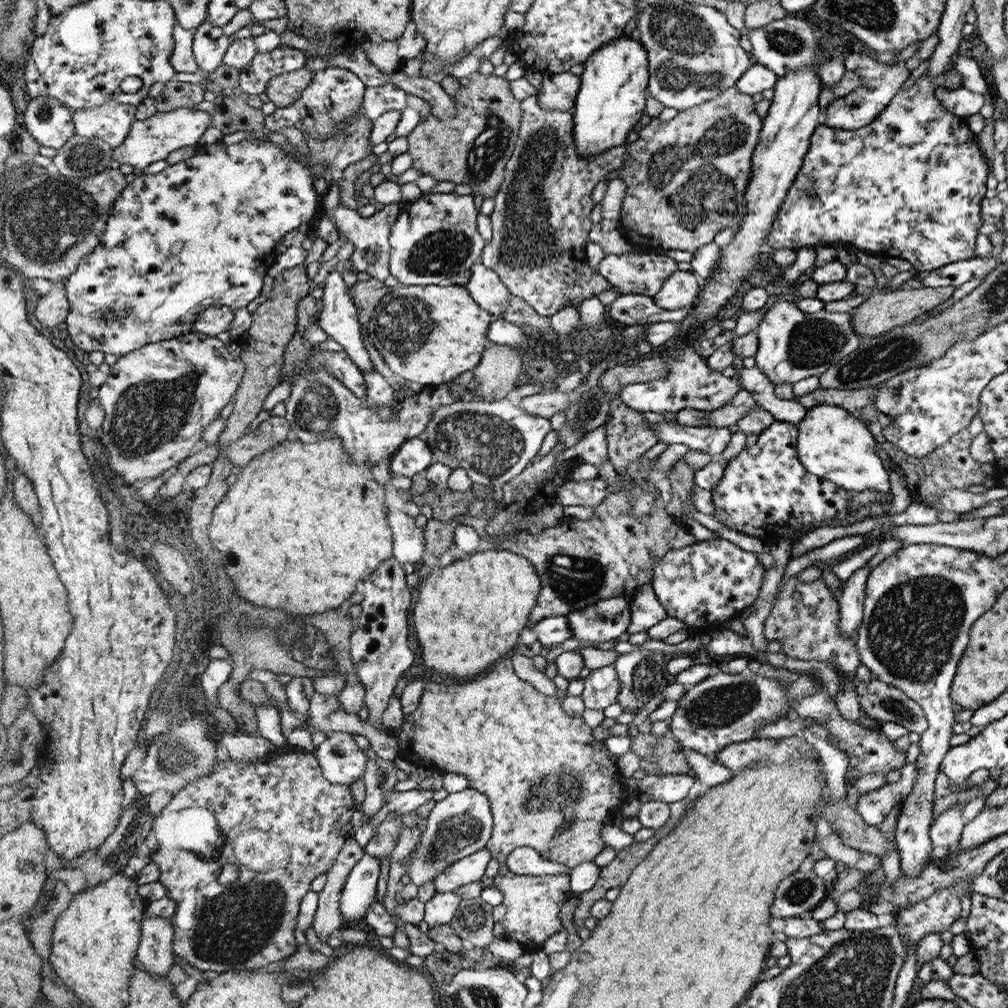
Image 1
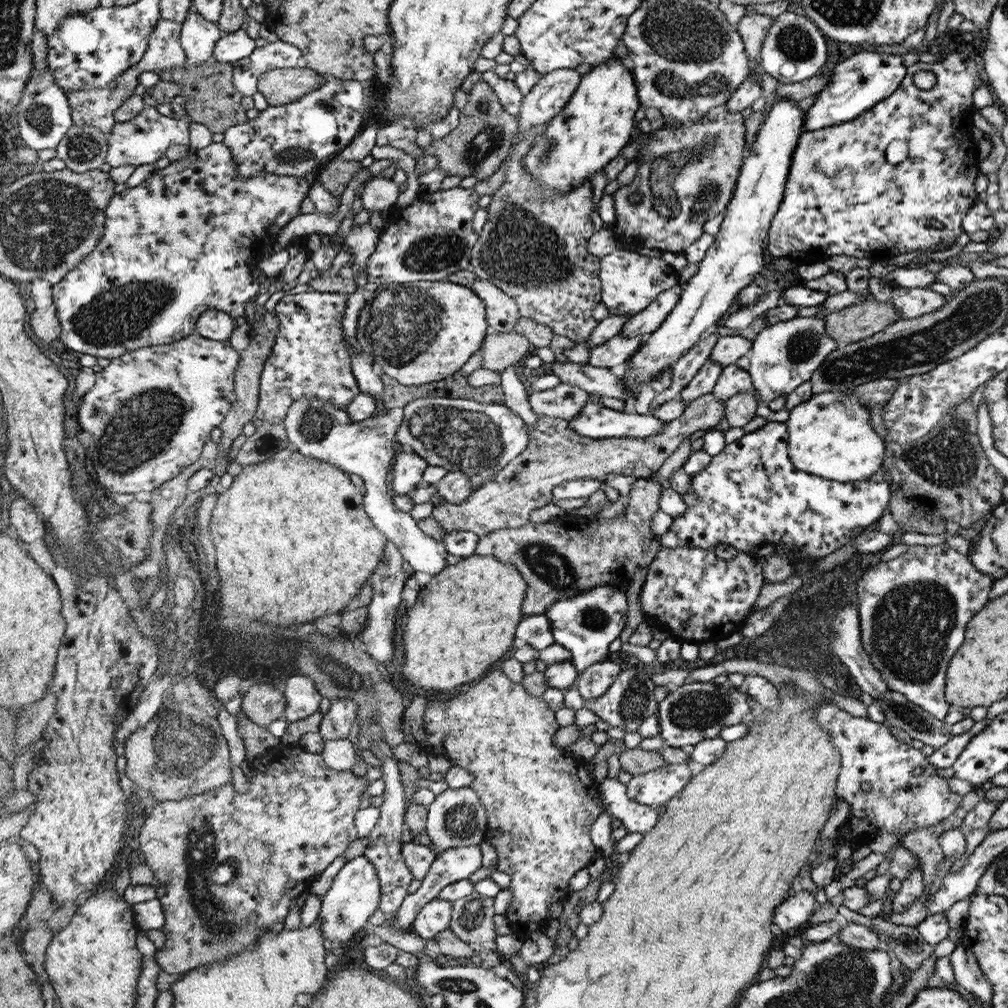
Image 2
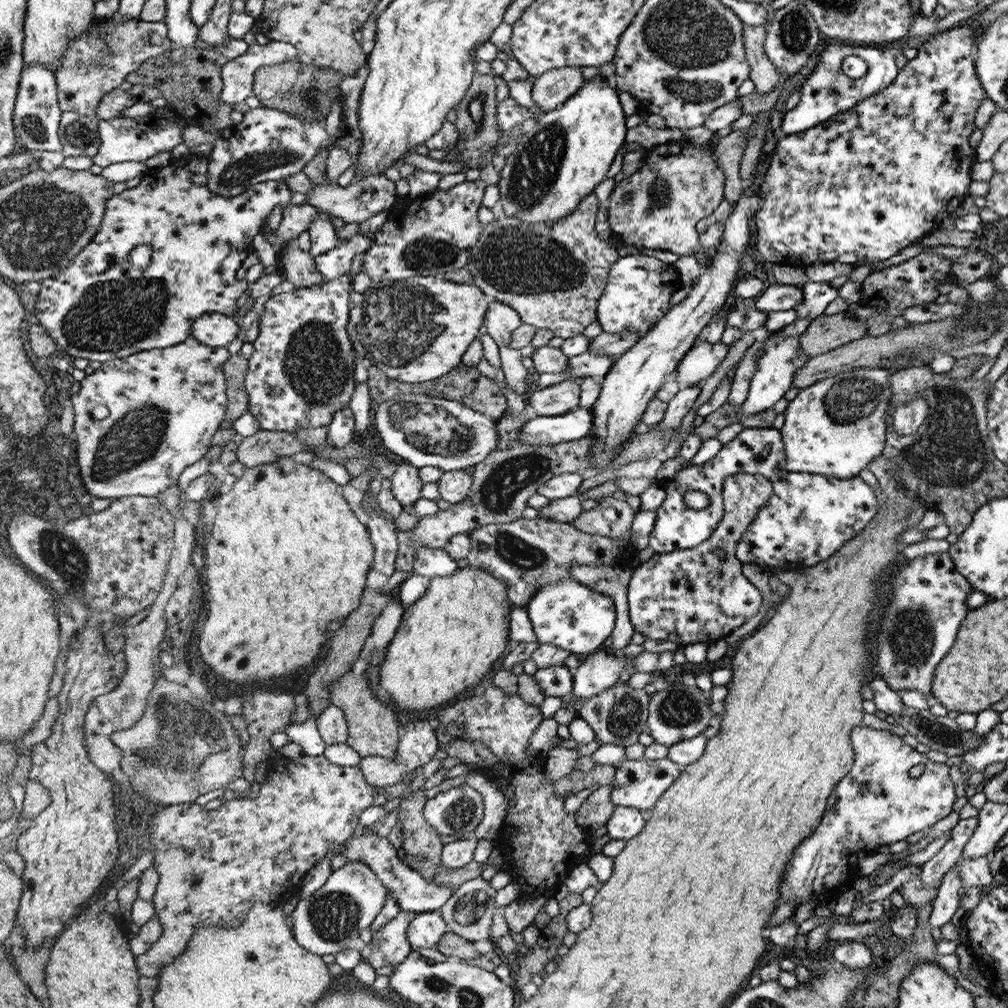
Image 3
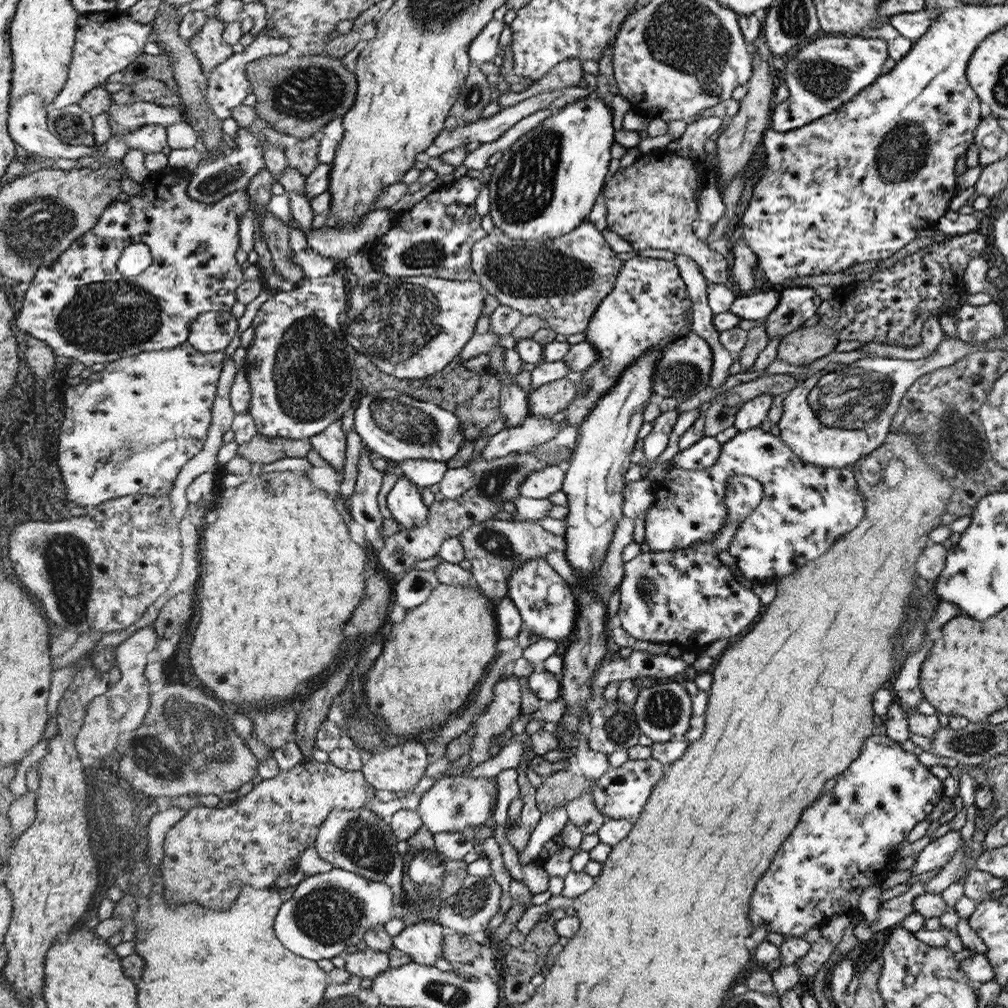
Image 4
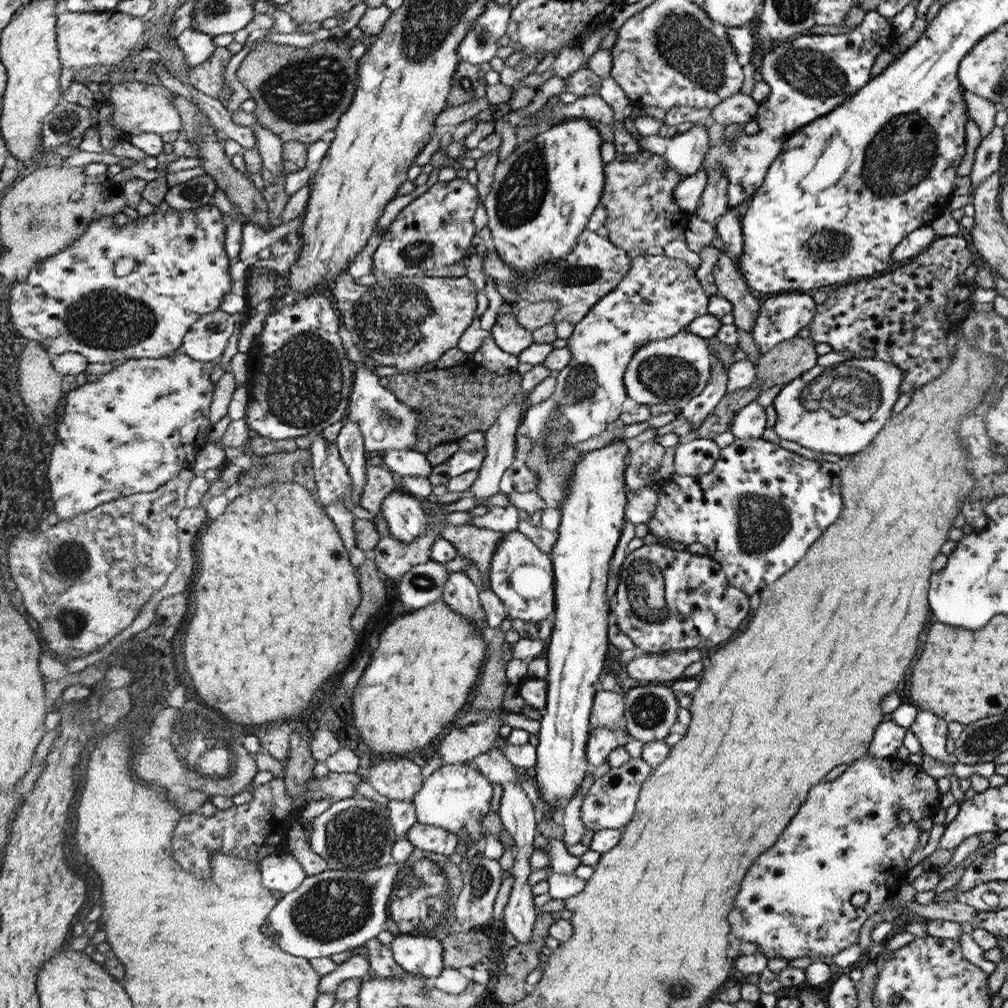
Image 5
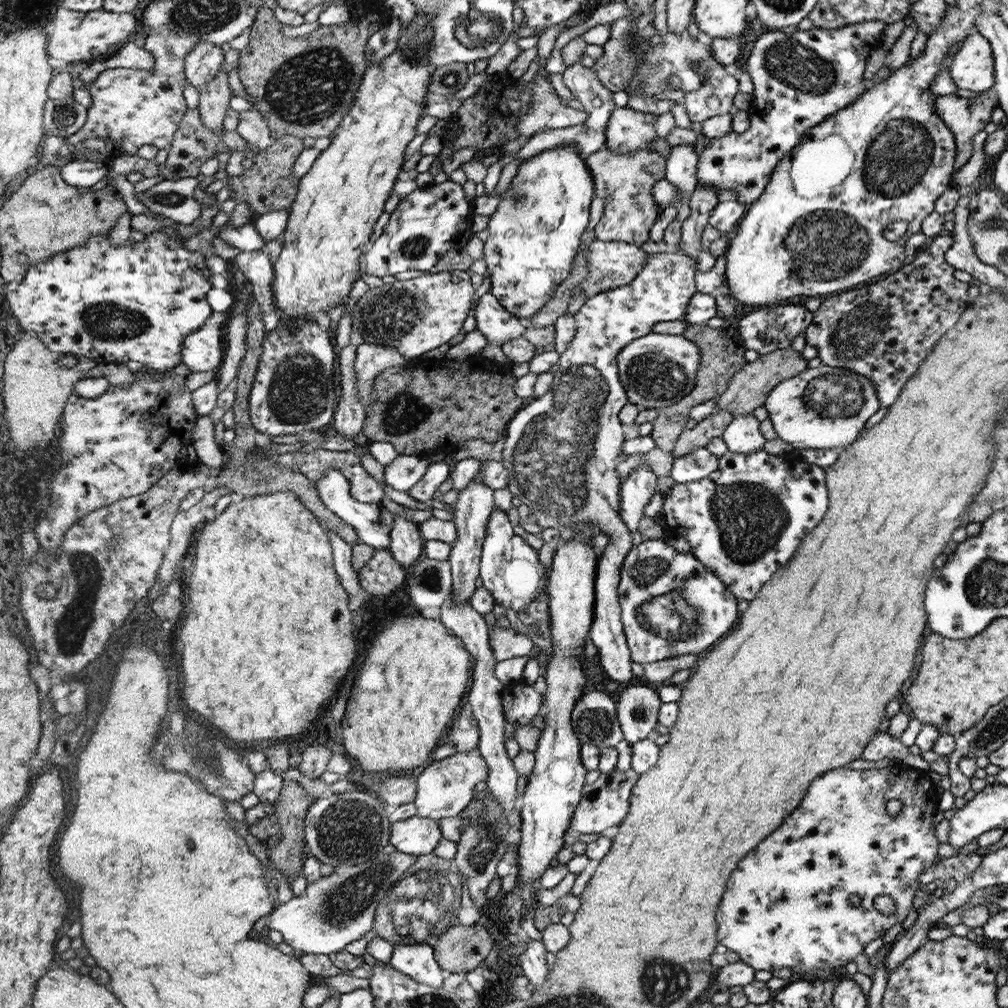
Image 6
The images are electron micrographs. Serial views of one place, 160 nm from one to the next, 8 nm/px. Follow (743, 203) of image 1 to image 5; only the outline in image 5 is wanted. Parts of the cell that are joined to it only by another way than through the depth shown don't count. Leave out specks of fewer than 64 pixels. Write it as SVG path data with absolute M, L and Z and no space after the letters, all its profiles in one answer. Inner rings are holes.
M640 147L636 153L630 155L617 153L614 160L605 164L605 172L606 184L603 188L602 203L607 209L605 227L608 229L608 241L627 253L652 246L667 246L672 240L686 242L684 232L691 215L680 207L674 195L675 188L686 176L678 169L672 168L665 157ZM720 252L718 255L720 259L712 272L718 295L732 303L735 320L733 323L751 333L761 307L760 302L752 296L735 258L726 252Z

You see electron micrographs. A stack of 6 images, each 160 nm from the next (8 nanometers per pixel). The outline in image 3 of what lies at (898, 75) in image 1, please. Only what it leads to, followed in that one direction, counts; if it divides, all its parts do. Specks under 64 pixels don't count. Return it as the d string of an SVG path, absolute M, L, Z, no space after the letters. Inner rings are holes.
M835 42L825 46L823 55L820 56L819 63L812 73L804 80L798 104L787 110L782 117L782 132L787 135L800 134L808 129L818 126L820 123L831 119L833 116L856 107L864 99L883 91L890 83L894 82L898 76L898 66L894 60L894 54L890 50L880 50L880 47L868 48L863 44L850 44L845 42ZM846 56L859 56L868 64L868 72L862 78L848 78L842 72L842 62Z

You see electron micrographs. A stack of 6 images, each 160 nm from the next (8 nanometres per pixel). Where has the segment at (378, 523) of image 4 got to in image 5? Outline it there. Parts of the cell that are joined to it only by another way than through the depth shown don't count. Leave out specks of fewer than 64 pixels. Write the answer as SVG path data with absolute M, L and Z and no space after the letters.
M344 419L341 422L343 425L335 443L338 447L340 458L352 477L352 502L356 506L361 506L360 499L366 484L366 465L368 465L368 461L364 458L366 452L363 434L356 421Z

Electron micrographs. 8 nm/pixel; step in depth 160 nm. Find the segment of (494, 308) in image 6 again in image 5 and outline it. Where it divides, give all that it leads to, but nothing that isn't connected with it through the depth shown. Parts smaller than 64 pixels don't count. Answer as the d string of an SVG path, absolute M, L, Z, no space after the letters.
M502 313L496 317L490 334L498 347L509 354L518 356L522 350L533 342L533 331L524 328L518 321L517 315Z

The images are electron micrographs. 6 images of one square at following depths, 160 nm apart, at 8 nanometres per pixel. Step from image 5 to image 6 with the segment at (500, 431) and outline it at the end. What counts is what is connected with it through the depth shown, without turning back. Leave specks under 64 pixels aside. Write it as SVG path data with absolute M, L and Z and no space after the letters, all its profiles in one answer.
M474 479L464 487L458 496L458 502L453 504L452 516L458 531L458 539L451 544L447 561L451 566L452 588L451 594L457 602L469 600L476 588L476 578L479 576L481 563L482 543L486 534L486 523L488 522L492 509L496 507L494 501L494 490L486 486L481 480Z

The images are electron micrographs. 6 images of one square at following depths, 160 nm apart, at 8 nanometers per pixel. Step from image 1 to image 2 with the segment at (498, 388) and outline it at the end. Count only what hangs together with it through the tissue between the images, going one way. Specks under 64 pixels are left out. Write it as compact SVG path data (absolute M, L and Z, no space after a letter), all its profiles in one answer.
M515 330L488 334L482 348L482 368L501 374L524 358L531 342Z

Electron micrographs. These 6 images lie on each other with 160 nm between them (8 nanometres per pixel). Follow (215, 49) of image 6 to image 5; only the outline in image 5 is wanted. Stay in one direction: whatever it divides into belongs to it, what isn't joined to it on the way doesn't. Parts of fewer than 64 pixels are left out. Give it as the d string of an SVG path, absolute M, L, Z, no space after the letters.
M188 27L175 40L184 53L185 61L194 68L209 60L215 51L213 37L208 33L200 32L195 27Z

